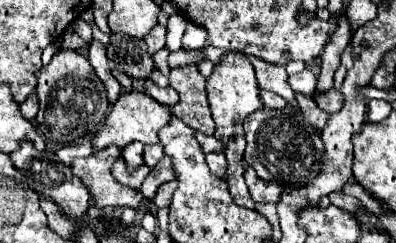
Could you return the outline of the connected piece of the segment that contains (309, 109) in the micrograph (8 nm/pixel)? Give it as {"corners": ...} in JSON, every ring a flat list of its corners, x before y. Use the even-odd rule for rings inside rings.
{"corners":[[295,92,295,100,303,112,303,116,309,120,309,124,317,126,319,130,325,126,329,114,327,112,321,112,321,108,317,108,315,100,311,96,301,96,301,92]]}

